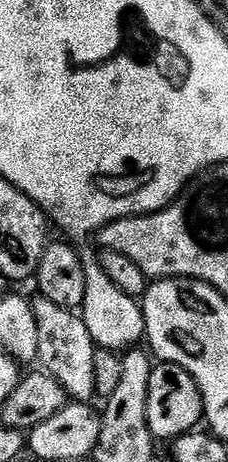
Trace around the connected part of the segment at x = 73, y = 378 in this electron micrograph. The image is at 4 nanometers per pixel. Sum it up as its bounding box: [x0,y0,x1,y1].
[33,297,96,403]

